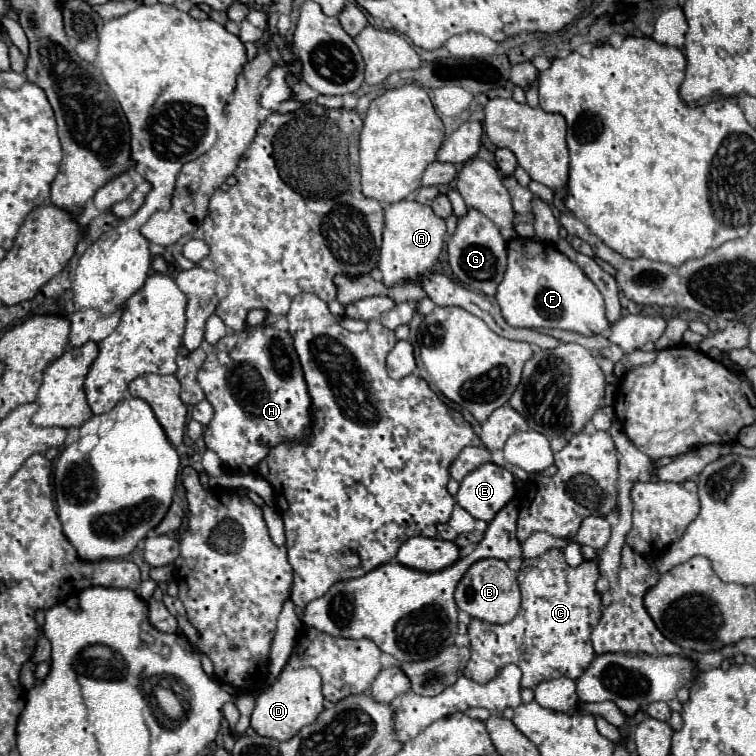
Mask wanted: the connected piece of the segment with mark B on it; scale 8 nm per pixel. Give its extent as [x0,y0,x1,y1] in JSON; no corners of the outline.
[456,558,520,624]

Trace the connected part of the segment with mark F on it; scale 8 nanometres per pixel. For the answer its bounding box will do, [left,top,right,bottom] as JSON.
[496,236,608,336]

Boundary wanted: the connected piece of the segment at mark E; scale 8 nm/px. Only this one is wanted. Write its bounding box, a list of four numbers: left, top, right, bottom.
[456,462,518,522]

